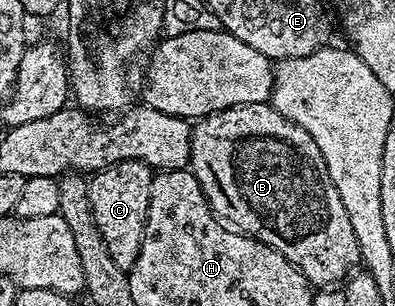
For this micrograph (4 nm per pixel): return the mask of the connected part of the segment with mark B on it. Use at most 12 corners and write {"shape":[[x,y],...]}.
{"shape":[[268,103],[192,129],[217,219],[327,289],[358,237],[314,137]]}

